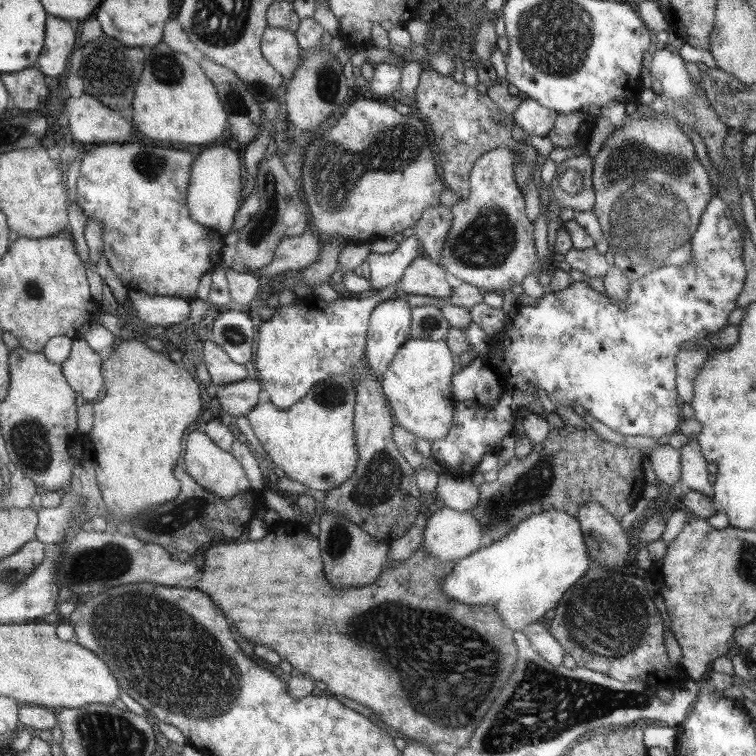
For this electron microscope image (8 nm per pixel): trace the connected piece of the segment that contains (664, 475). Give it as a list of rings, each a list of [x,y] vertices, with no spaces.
[[[661,441],[659,446],[648,452],[652,470],[661,484],[671,486],[679,480],[680,454],[677,449]]]

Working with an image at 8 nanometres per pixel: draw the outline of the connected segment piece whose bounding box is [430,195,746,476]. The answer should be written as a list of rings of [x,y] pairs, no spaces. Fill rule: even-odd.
[[[713,195],[708,208],[700,216],[700,224],[692,238],[693,260],[685,266],[657,269],[629,284],[623,308],[617,310],[605,296],[591,289],[590,282],[573,282],[561,291],[546,290],[535,306],[522,306],[511,320],[505,319],[502,330],[489,336],[489,351],[484,356],[495,369],[501,390],[491,408],[474,403],[466,408],[455,403],[453,423],[443,437],[430,444],[432,458],[446,473],[463,476],[473,472],[487,452],[499,451],[499,444],[513,434],[513,421],[518,409],[526,407],[528,400],[537,398],[535,390],[541,388],[553,405],[582,406],[596,421],[623,436],[668,436],[679,428],[677,406],[676,354],[685,341],[707,340],[711,334],[727,326],[727,314],[735,308],[735,298],[743,290],[746,271],[743,265],[741,230],[730,208]]]

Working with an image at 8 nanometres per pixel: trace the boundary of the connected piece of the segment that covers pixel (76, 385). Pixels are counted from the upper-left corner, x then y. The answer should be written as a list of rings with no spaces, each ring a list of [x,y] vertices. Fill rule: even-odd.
[[[73,339],[68,357],[60,365],[68,385],[77,391],[81,401],[92,403],[99,396],[97,392],[105,383],[101,380],[102,364],[85,340]]]

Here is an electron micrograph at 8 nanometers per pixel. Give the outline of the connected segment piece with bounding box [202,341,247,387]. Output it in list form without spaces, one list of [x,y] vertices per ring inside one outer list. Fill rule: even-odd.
[[[212,341],[203,344],[202,362],[216,387],[243,381],[247,373],[240,363],[233,362],[221,347]]]

